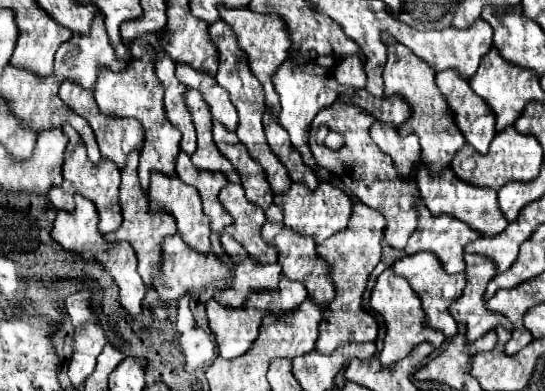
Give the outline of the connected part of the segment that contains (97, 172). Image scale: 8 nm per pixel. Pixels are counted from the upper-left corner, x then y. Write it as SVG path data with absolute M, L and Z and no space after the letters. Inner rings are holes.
M64 123L62 131L70 137L68 147L66 147L66 159L62 165L62 185L60 187L52 187L52 191L48 193L52 205L56 209L64 209L70 211L74 207L74 193L82 193L84 197L88 197L90 201L94 201L100 220L98 228L104 235L112 233L120 227L122 223L122 211L120 211L120 199L118 199L118 191L120 191L120 169L114 163L108 163L108 159L100 159L100 165L92 163L84 151L84 143L80 143L80 135L74 127L68 127L68 123Z

